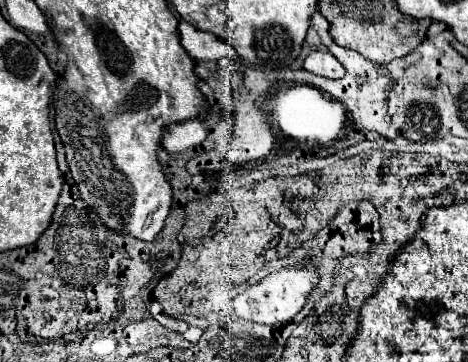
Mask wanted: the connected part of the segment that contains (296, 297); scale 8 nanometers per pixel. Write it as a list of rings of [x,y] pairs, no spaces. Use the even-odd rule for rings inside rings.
[[[301,266],[301,268],[281,268],[279,272],[267,276],[263,282],[251,286],[235,300],[235,310],[241,318],[259,322],[259,324],[277,324],[291,320],[307,302],[309,292],[317,286],[317,272],[313,266]]]

